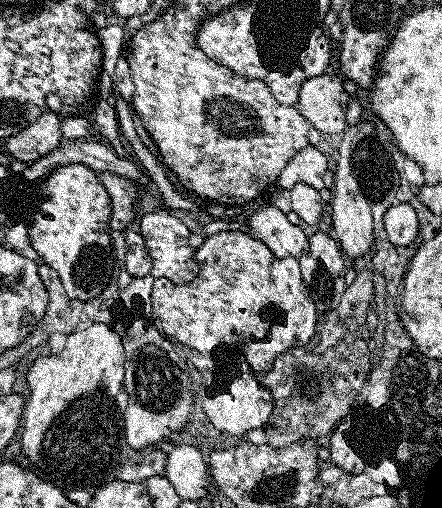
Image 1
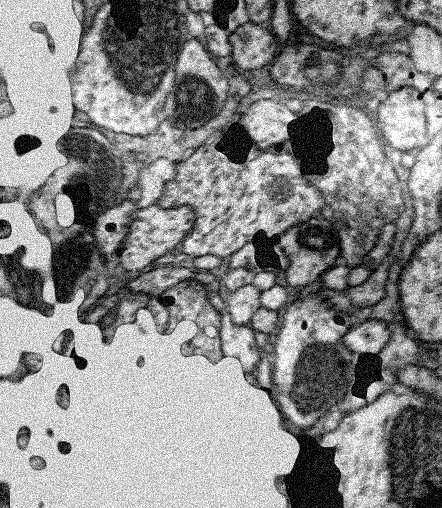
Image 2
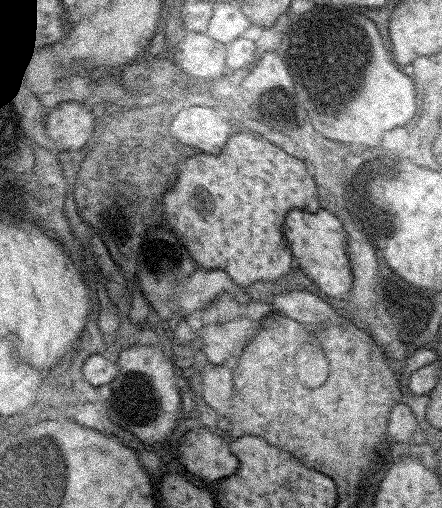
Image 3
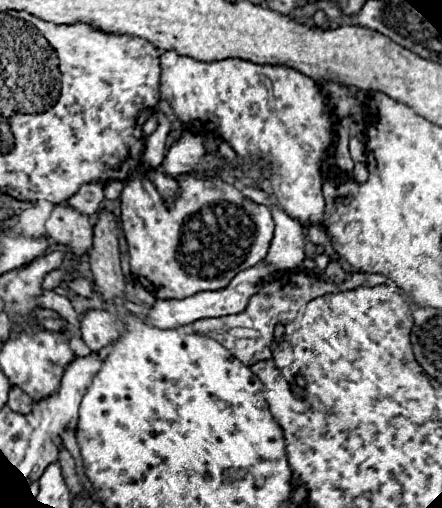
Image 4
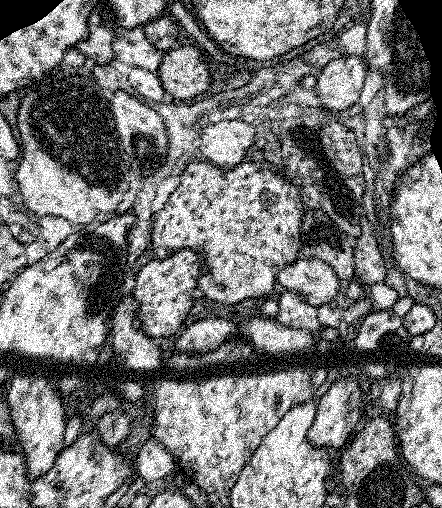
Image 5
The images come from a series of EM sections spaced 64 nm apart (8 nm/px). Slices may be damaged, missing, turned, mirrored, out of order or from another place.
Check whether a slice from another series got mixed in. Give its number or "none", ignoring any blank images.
4

